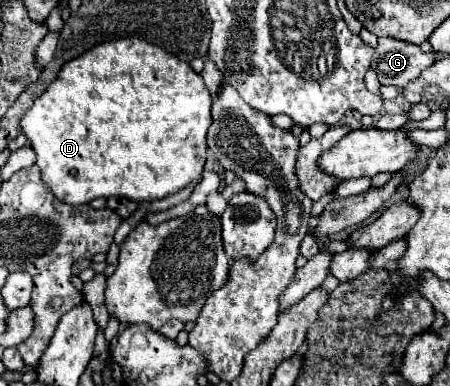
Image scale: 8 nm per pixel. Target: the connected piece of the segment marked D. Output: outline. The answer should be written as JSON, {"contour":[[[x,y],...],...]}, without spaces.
{"contour":[[[122,38],[98,44],[66,62],[56,80],[22,116],[20,128],[36,152],[42,180],[58,200],[88,204],[96,198],[124,196],[134,202],[154,202],[202,180],[206,132],[212,122],[210,104],[212,96],[202,76],[186,62],[146,40]]]}

